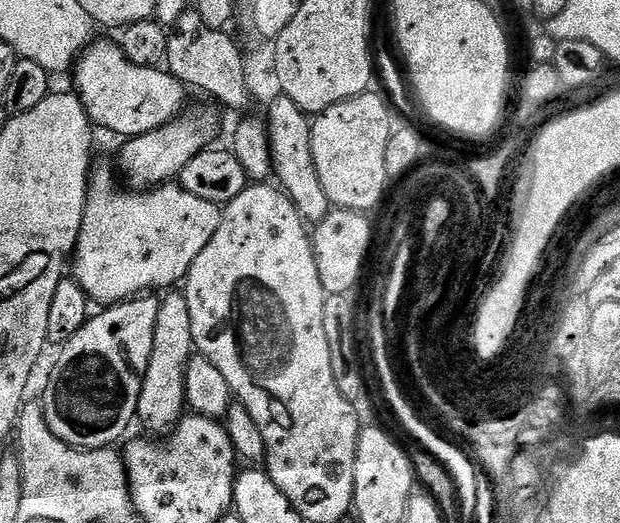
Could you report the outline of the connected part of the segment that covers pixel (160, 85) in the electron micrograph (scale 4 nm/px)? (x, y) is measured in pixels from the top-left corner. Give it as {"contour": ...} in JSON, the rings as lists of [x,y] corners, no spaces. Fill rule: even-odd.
{"contour":[[[111,40],[88,44],[87,51],[75,62],[74,95],[85,106],[87,117],[96,129],[108,128],[122,138],[140,136],[174,120],[185,107],[184,84],[162,67],[137,66],[125,58],[122,47]]]}

